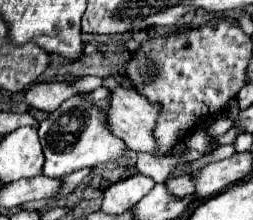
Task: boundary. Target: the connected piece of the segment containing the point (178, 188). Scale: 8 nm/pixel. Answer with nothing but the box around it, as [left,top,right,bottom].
[166,176,196,196]

